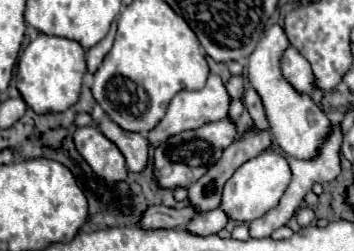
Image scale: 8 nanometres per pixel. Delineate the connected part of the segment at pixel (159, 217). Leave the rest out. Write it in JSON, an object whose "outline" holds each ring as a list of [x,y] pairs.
{"outline":[[[164,205],[146,209],[142,217],[144,229],[184,229],[188,221],[196,215],[196,209],[192,205],[182,209],[170,209]]]}

